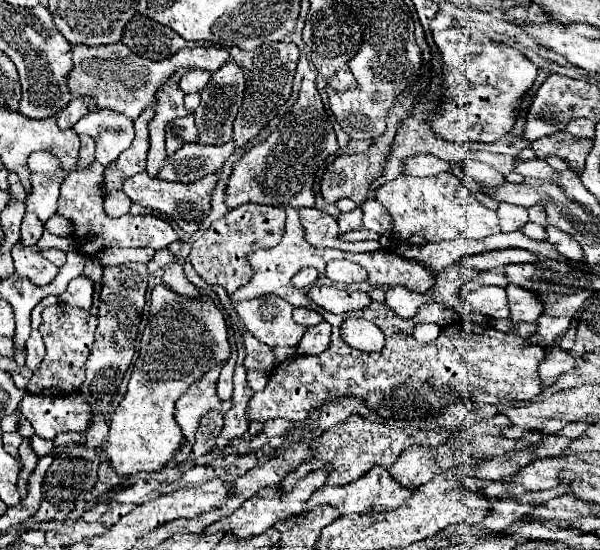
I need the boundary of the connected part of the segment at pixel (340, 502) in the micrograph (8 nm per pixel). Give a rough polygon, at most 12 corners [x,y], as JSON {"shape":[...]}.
{"shape":[[386,468],[350,486],[322,486],[302,514],[332,506],[340,516],[390,512],[406,502]]}

